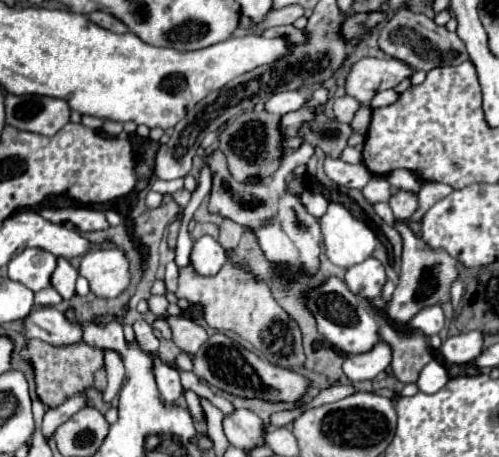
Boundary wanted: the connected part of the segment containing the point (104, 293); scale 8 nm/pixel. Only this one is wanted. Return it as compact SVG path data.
M110 249L110 251L90 251L82 257L82 263L78 267L78 273L88 279L90 291L98 297L118 297L122 291L130 285L130 261L122 249Z

